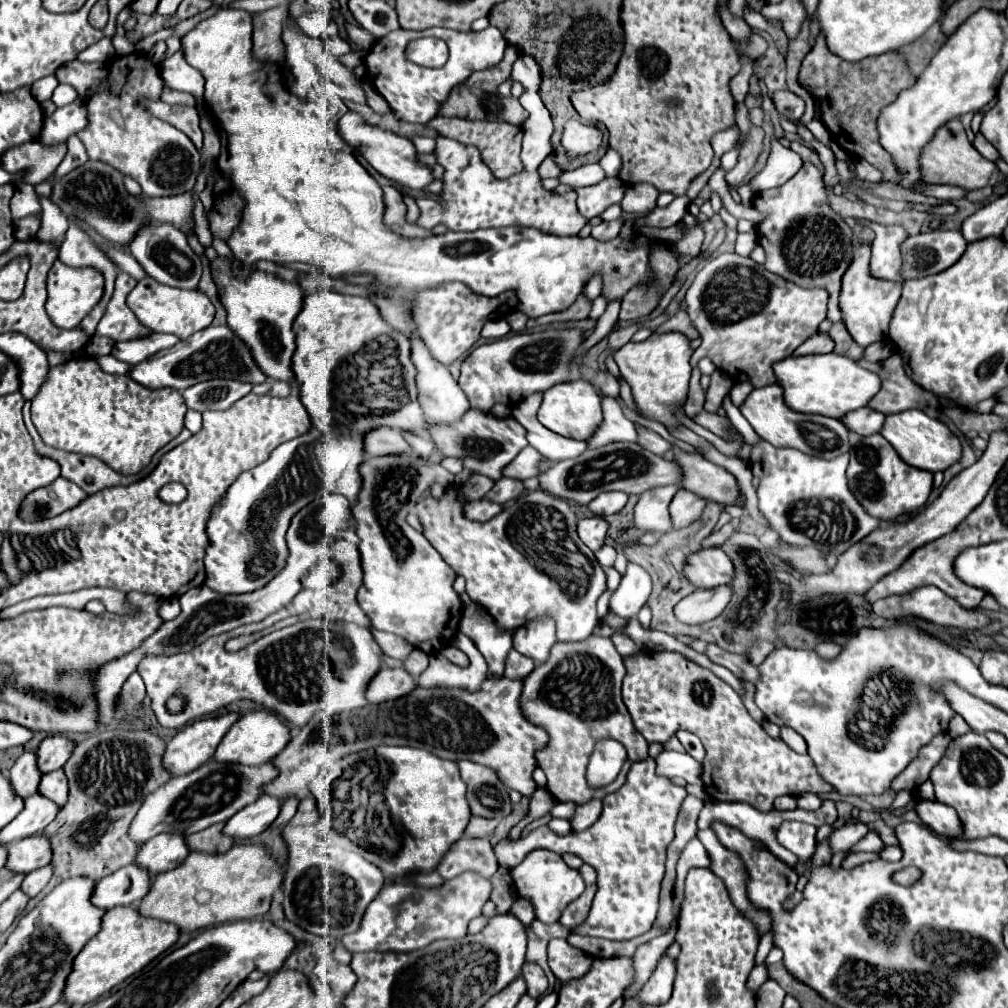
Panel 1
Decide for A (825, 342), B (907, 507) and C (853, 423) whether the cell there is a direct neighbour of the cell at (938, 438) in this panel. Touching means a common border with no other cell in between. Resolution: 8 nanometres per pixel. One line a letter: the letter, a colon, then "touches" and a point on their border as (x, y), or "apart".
A: apart
B: touches (900, 457)
C: touches (882, 424)

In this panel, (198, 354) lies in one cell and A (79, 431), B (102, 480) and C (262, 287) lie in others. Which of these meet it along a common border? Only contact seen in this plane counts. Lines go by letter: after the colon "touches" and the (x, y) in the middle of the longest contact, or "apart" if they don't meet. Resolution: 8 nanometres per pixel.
A: touches (151, 387)
B: apart
C: touches (251, 350)

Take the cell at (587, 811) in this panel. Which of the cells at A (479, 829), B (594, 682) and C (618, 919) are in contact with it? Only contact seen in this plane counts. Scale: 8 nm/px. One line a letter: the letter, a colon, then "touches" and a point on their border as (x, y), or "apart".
A: apart
B: touches (590, 799)
C: touches (594, 822)

